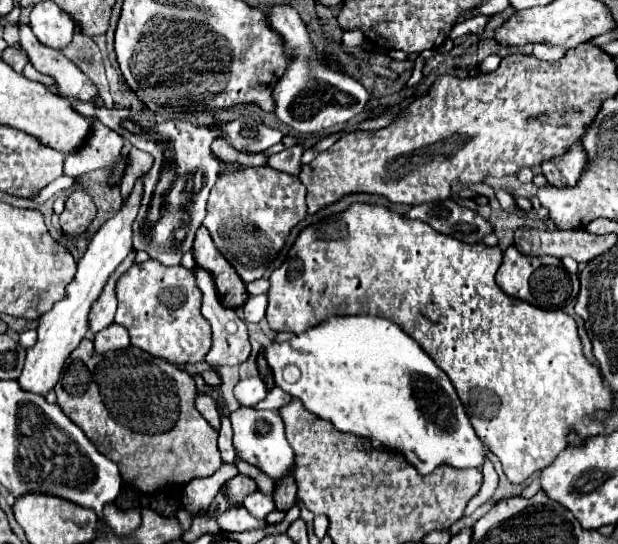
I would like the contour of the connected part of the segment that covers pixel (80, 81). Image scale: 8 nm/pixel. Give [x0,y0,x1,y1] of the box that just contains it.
[20,26,98,102]

